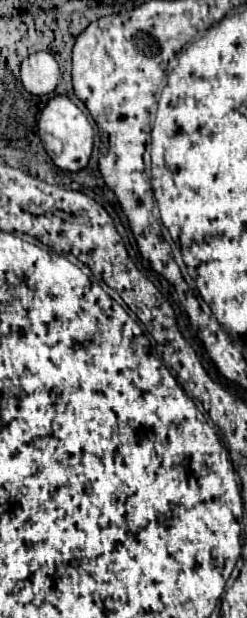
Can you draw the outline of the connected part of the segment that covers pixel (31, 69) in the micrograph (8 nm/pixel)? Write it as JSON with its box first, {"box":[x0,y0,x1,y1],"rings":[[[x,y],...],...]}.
{"box":[22,51,60,95],"rings":[[[38,51],[22,61],[22,85],[32,95],[52,93],[60,81],[60,69],[52,53]]]}

